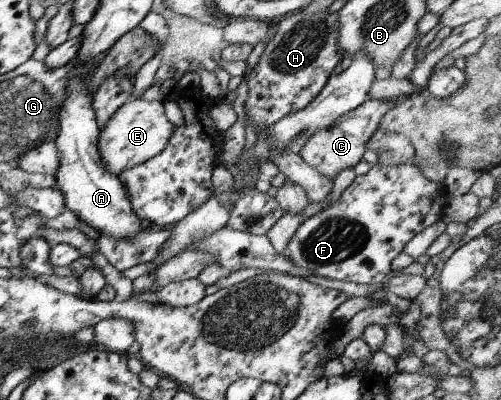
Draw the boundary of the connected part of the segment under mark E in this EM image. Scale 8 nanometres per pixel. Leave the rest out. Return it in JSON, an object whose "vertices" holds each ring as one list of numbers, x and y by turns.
{"vertices":[[139,98,122,104,110,116,110,120,104,124,104,128,99,130,98,144,96,144,100,160,102,160,104,170,108,174,119,175,127,168,142,164,142,162,156,156,158,152,162,152,162,148,166,146,175,127,166,119,163,107,163,101,152,100,152,102,148,102,144,98]]}

